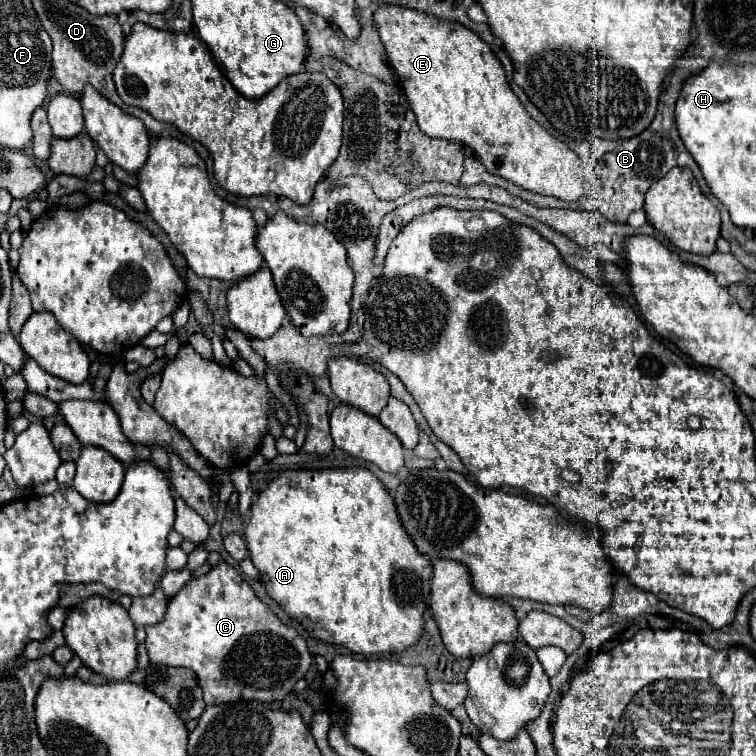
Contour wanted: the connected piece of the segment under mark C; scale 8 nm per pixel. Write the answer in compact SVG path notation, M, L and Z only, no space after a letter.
M224 561L214 565L206 575L186 583L178 595L168 599L164 619L144 629L150 661L192 669L200 679L206 705L236 699L282 701L312 663L306 641L298 631L284 625L254 595L240 573Z

